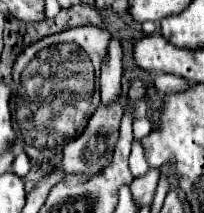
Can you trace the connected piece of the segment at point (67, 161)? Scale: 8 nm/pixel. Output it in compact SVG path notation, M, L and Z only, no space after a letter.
M114 101L112 105L100 105L96 109L96 113L90 117L88 127L84 129L84 133L78 135L76 139L68 141L62 147L62 167L64 167L66 173L84 173L84 175L92 177L92 175L100 173L102 169L106 169L110 165L122 113L124 113L124 109L118 101Z

